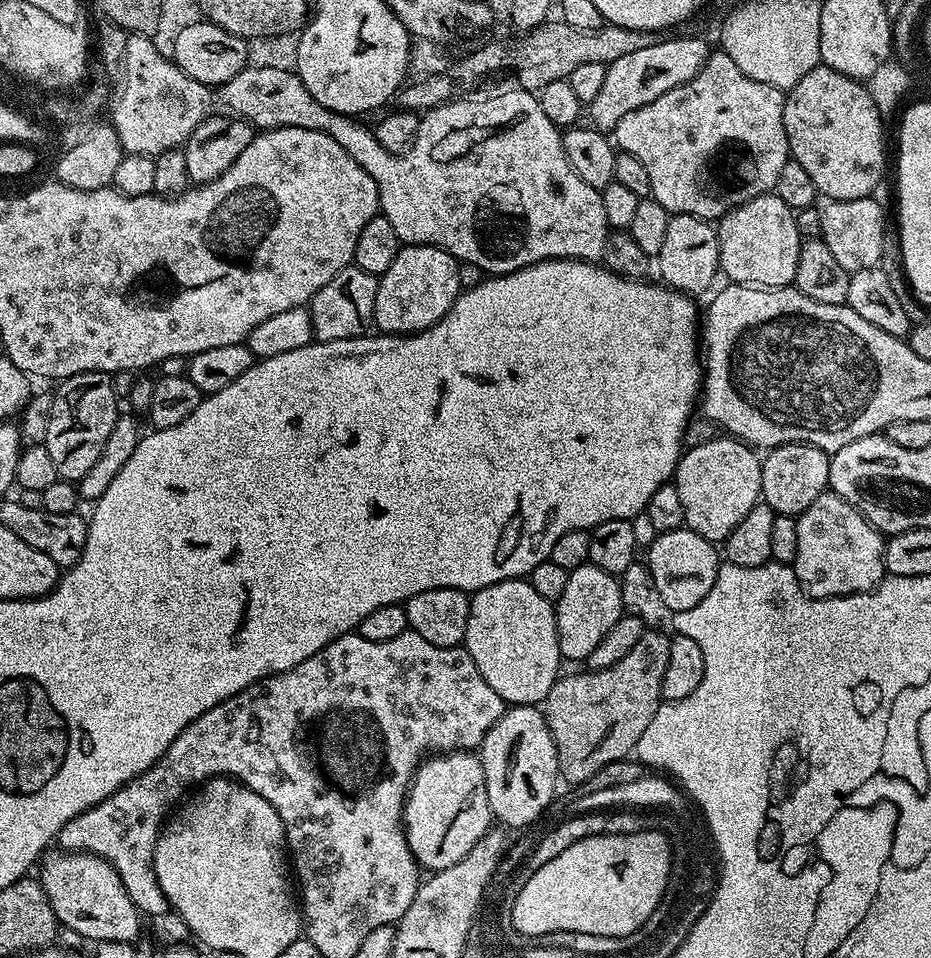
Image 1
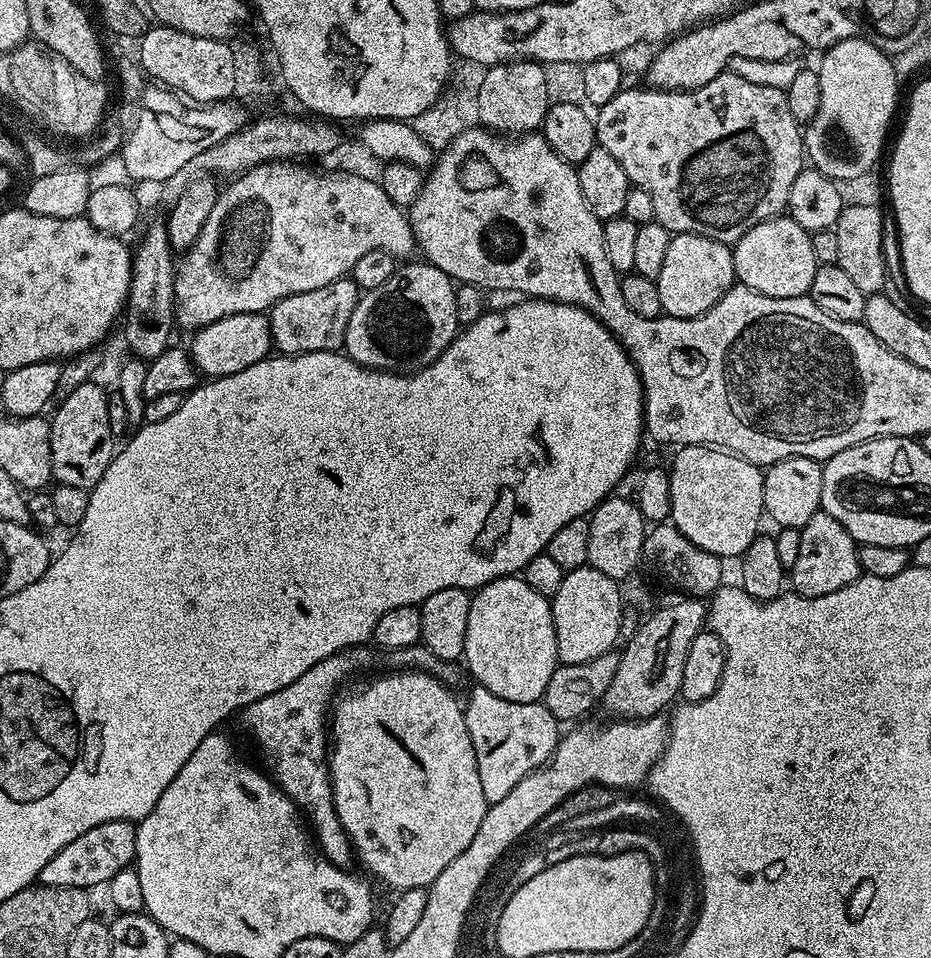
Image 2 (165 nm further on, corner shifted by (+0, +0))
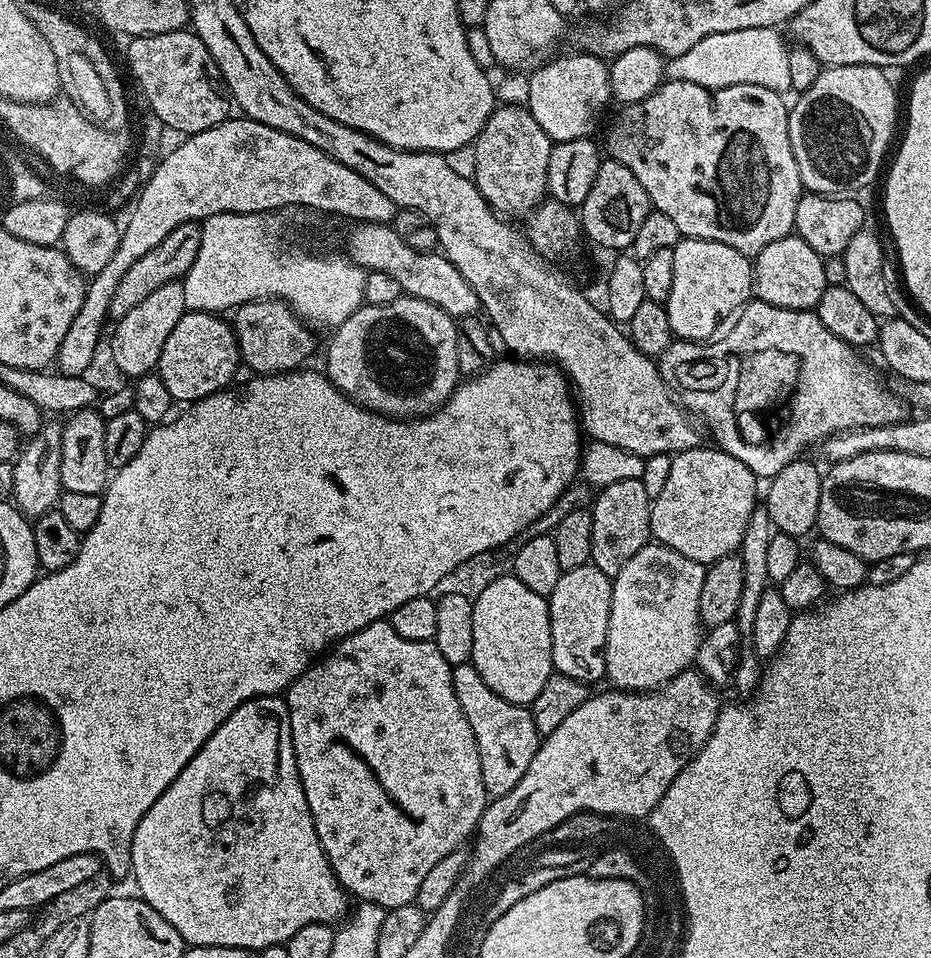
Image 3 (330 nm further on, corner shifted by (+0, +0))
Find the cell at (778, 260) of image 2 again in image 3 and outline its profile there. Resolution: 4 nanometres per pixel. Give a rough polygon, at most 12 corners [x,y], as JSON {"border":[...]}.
{"border":[[798,235],[755,253],[754,296],[815,309],[824,257]]}

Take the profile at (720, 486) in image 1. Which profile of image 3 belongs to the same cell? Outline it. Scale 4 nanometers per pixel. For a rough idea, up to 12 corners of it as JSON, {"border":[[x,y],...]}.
{"border":[[715,446],[672,456],[651,539],[705,566],[740,547],[758,478]]}

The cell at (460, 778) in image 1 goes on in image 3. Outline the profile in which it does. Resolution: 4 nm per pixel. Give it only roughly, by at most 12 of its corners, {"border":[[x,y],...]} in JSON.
{"border":[[382,619],[286,689],[349,897],[413,903],[490,803],[435,642]]}

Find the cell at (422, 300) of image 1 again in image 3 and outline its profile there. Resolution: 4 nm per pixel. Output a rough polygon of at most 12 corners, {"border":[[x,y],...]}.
{"border":[[402,294],[331,333],[328,381],[428,416],[462,380],[446,310]]}

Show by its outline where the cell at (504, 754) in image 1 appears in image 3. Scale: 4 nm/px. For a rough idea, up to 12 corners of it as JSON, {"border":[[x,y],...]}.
{"border":[[472,663],[452,669],[489,797],[522,782],[542,739]]}

